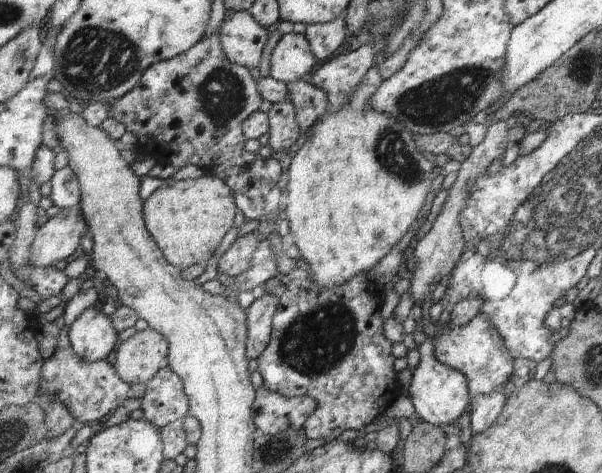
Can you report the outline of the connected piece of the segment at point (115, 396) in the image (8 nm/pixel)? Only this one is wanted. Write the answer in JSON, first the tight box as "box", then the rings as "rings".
{"box":[38,288,132,426],"rings":[[[91,288],[88,292],[81,291],[77,294],[67,305],[66,309],[63,311],[64,326],[59,332],[57,345],[53,355],[50,358],[44,360],[42,365],[42,379],[40,381],[40,390],[38,391],[39,405],[41,408],[46,409],[46,407],[52,402],[61,401],[67,406],[71,415],[77,420],[83,423],[88,423],[91,426],[96,426],[99,419],[103,419],[107,413],[119,409],[129,397],[132,395],[129,393],[131,391],[131,385],[118,374],[118,369],[115,365],[111,365],[107,360],[99,360],[96,362],[90,362],[85,358],[79,357],[78,354],[74,353],[74,346],[70,342],[70,329],[73,322],[85,311],[88,307],[91,307],[97,303],[99,300],[99,294],[95,288]]]}

